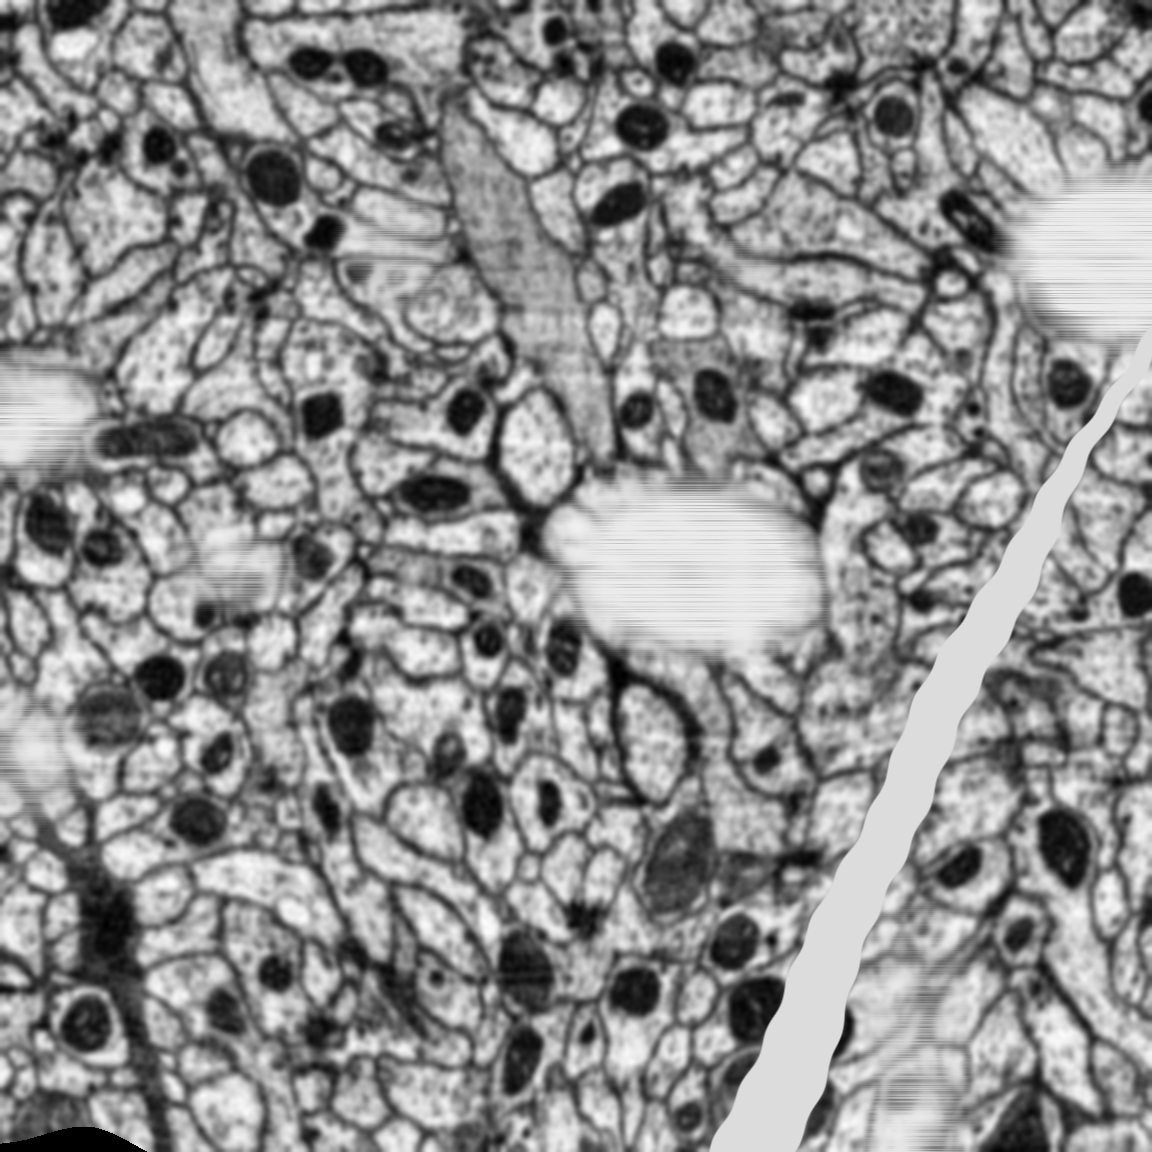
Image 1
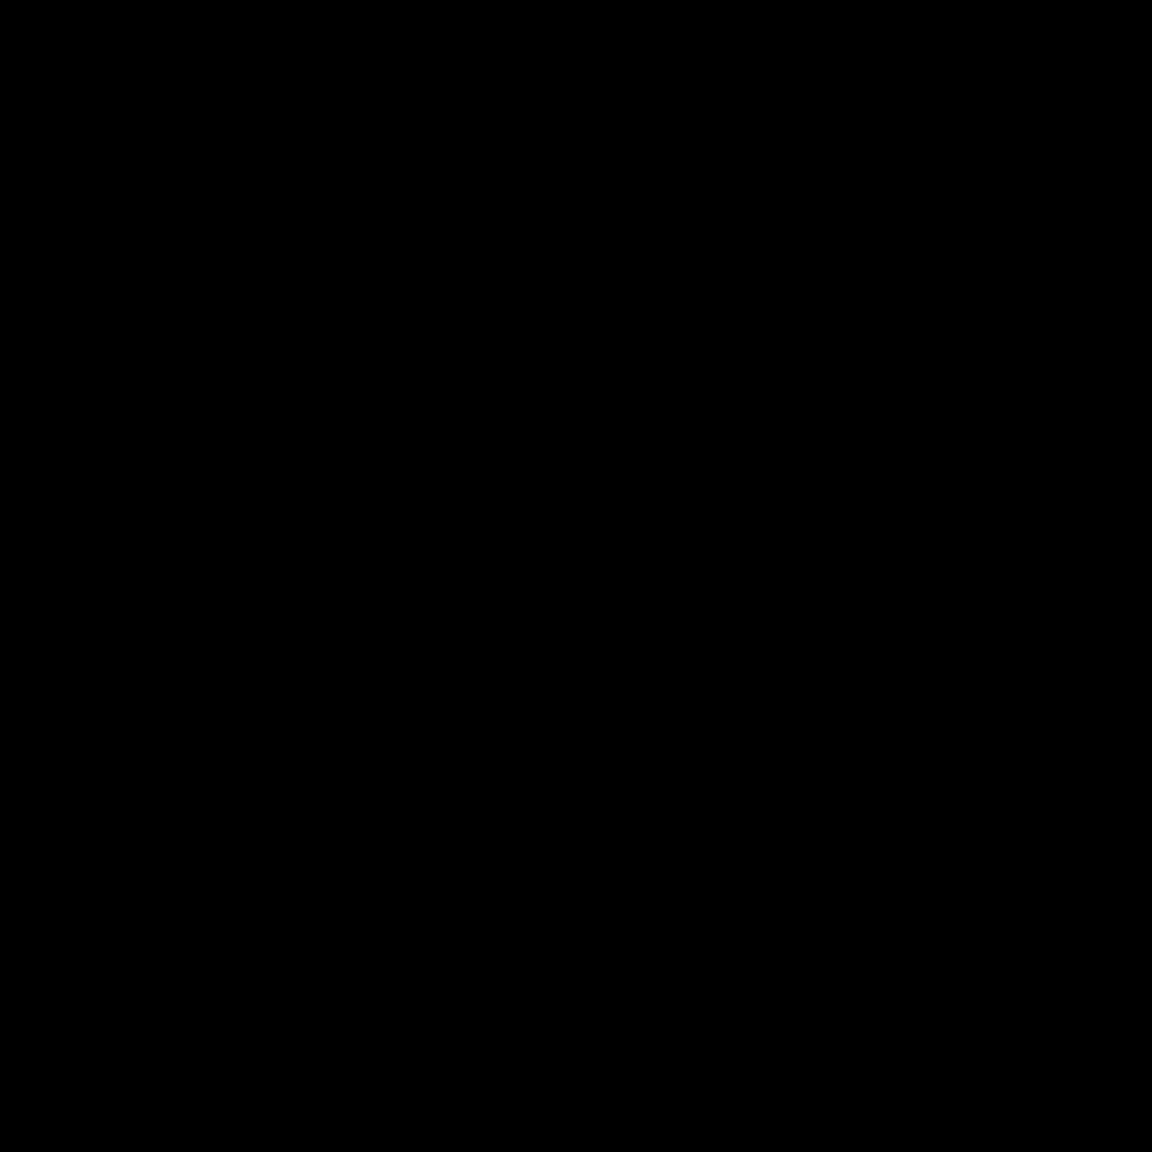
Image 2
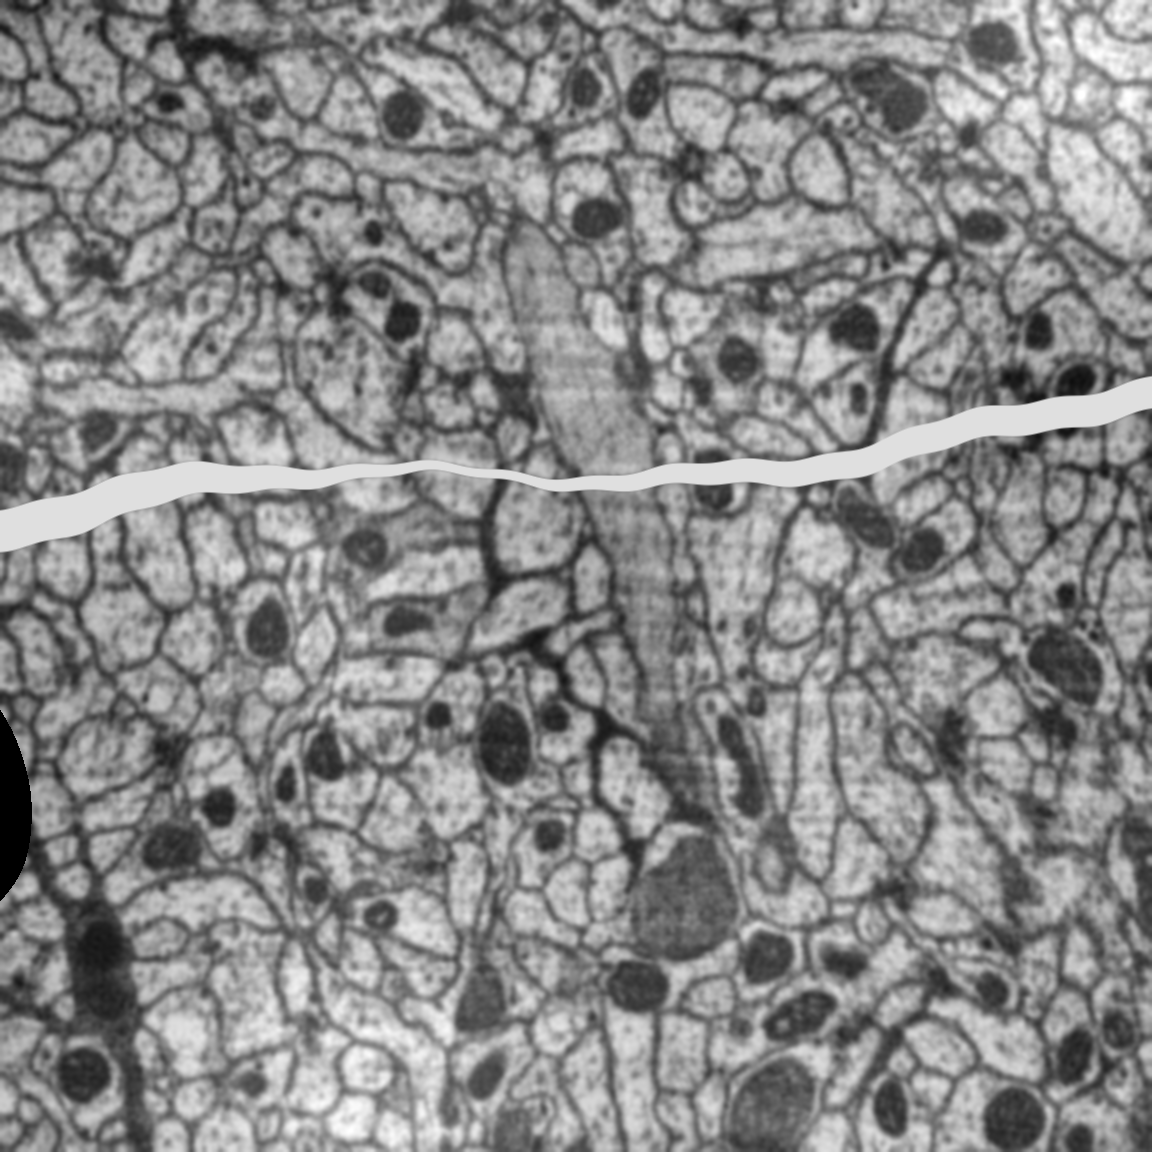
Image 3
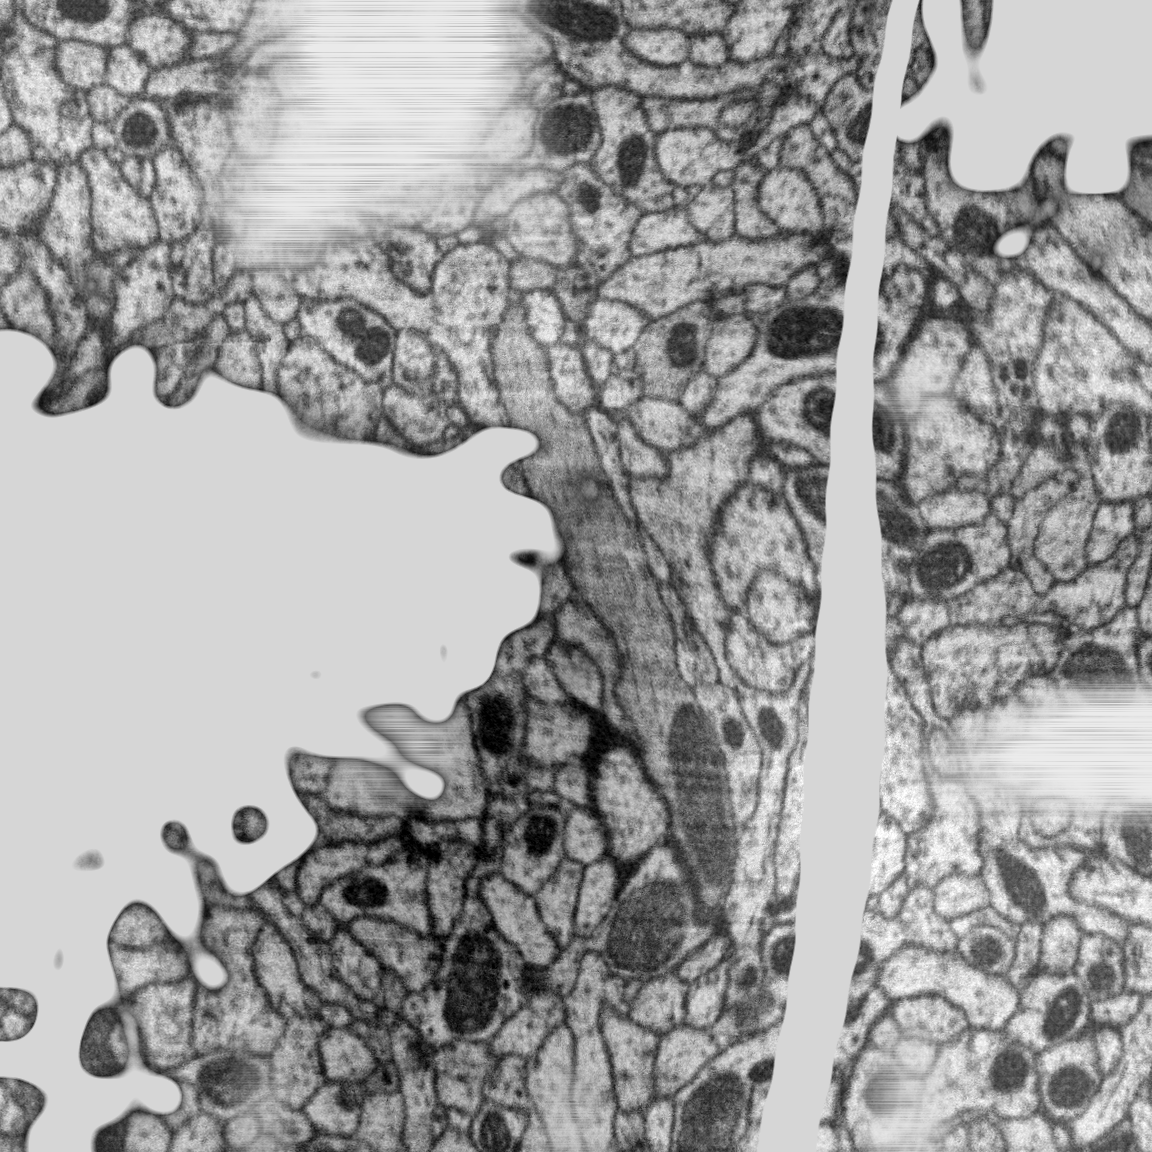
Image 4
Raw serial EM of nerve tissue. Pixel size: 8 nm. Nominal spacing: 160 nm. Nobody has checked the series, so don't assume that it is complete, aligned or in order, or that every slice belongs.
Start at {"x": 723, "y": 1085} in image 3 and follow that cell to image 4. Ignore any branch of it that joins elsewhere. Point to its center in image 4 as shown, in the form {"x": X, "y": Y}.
{"x": 659, "y": 1119}

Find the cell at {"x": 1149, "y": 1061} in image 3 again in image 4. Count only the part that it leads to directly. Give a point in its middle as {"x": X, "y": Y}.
{"x": 1118, "y": 1011}

